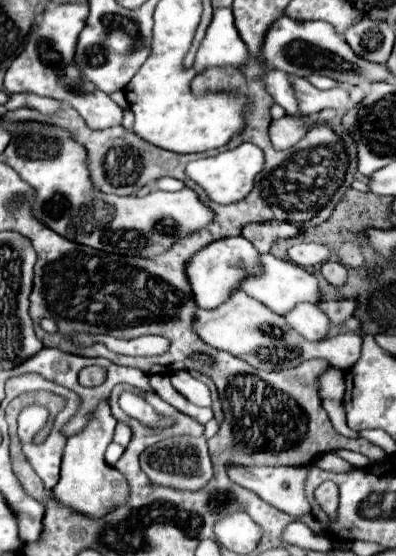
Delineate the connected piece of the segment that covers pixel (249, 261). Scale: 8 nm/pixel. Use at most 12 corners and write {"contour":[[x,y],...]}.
{"contour":[[243,236],[217,240],[187,264],[199,308],[221,306],[259,252]]}

